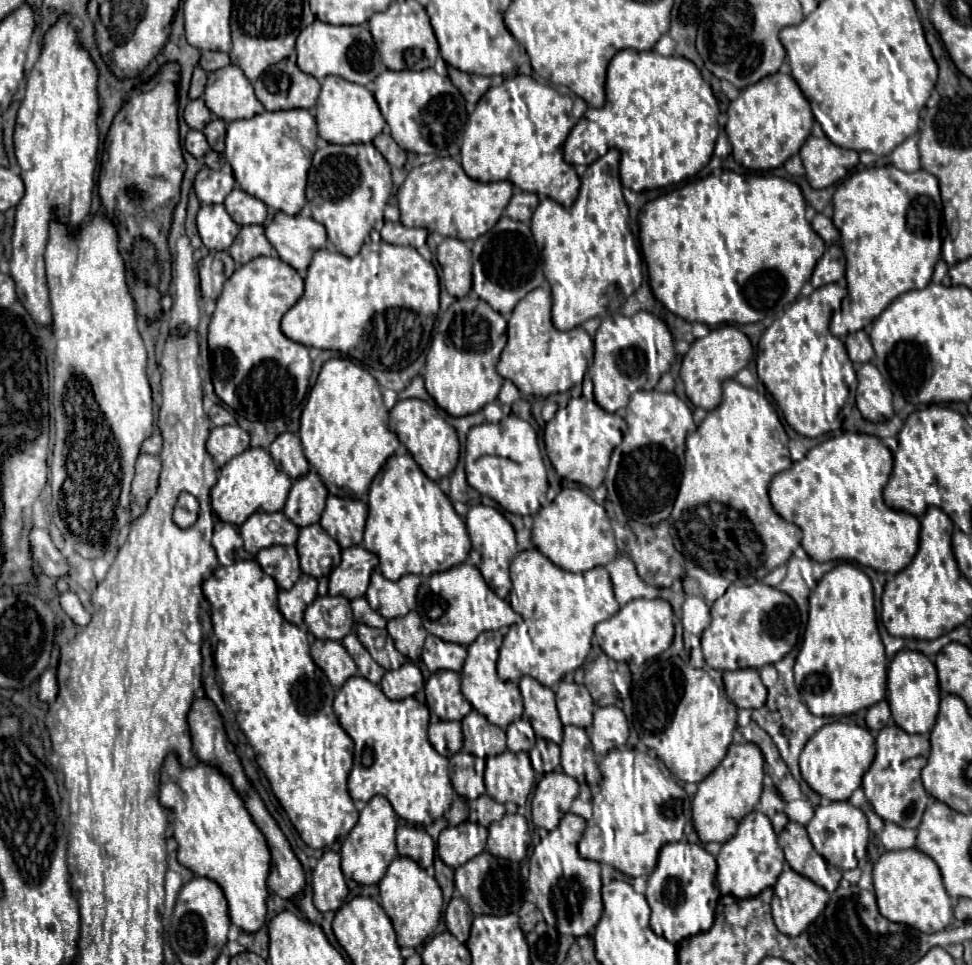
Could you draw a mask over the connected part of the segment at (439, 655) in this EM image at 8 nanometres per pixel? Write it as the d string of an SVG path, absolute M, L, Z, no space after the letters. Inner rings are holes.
M427 635L421 659L431 673L441 671L441 669L461 671L465 655L467 655L467 649L463 645L447 643L435 635Z

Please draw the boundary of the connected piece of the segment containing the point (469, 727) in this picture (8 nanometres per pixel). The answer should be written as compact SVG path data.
M471 711L467 717L463 717L461 725L463 725L463 751L475 757L491 757L507 749L505 731L489 723L481 713Z

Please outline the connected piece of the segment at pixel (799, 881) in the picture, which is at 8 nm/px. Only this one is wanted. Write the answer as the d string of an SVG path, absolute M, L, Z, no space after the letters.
M785 865L785 869L779 875L773 891L775 892L771 901L771 913L773 913L775 925L781 933L793 935L793 937L799 935L801 931L805 931L807 925L817 919L817 915L825 909L825 905L829 901L829 893L823 887L819 887L811 879L795 873L789 865Z

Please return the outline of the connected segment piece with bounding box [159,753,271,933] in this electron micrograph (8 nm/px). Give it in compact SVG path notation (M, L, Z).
M171 753L161 767L159 801L173 817L179 863L195 875L219 883L229 901L231 923L249 933L257 931L267 913L265 899L269 895L267 873L271 855L263 833L259 833L259 827L251 821L251 815L231 781L205 761L197 761L195 767L185 767L179 761L179 755Z

